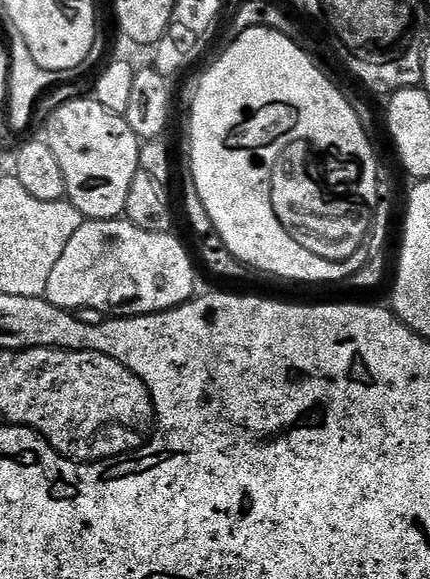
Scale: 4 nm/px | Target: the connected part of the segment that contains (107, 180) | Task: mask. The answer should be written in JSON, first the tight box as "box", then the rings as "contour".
{"box":[43,97,142,220],"contour":[[[92,97],[69,99],[50,113],[43,141],[59,160],[68,202],[79,209],[81,216],[86,220],[124,216],[131,181],[135,181],[135,173],[141,170],[139,153],[142,144],[131,125],[127,125],[124,115],[103,109],[103,105]]]}

